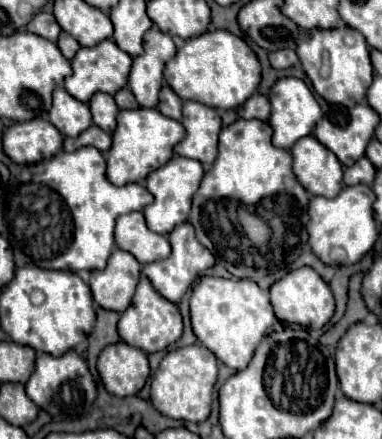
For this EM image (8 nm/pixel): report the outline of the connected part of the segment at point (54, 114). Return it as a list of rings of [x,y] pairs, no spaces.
[[[65,88],[53,90],[53,106],[49,110],[49,122],[63,134],[63,136],[79,136],[87,130],[91,122],[91,112],[87,104],[71,98]]]

